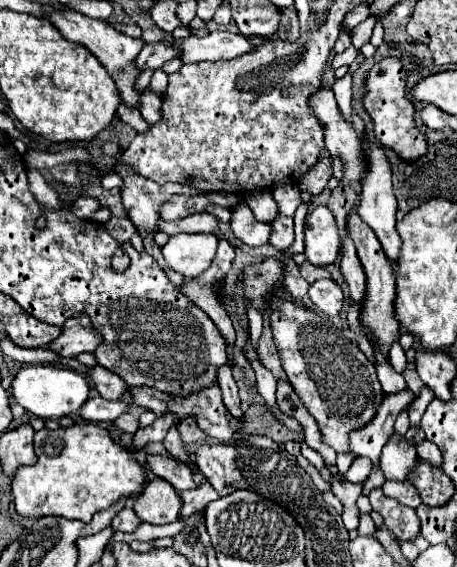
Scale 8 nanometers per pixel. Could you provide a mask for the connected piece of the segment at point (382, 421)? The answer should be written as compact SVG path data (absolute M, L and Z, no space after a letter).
M411 391L387 395L383 403L377 407L375 417L365 427L353 429L349 433L349 453L343 455L339 453L335 465L339 465L339 469L345 469L345 465L351 465L357 457L369 457L373 463L377 463L383 445L393 435L395 417L405 405L409 405L411 399L413 399Z

